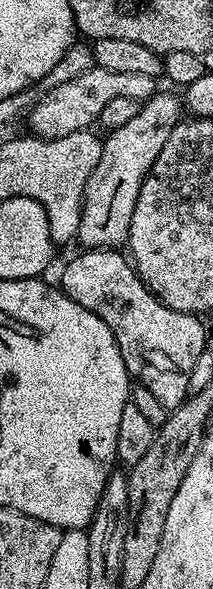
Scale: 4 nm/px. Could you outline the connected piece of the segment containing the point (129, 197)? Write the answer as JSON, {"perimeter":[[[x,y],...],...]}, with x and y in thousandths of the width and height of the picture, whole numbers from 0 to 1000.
{"perimeter":[[[737,154],[728,163],[662,175],[648,194],[610,200],[610,207],[554,214],[554,221],[502,226],[484,233],[479,268],[460,268],[460,282],[441,282],[441,295],[423,295],[423,309],[404,309],[385,370],[366,377],[357,407],[399,423],[512,421],[559,423],[596,416],[610,397],[610,370],[629,370],[629,343],[648,343],[648,323],[667,323],[667,309],[685,295],[723,282],[723,268],[761,261],[761,248],[779,248],[779,234],[798,234],[798,221],[854,202],[854,170],[808,156]]]}

